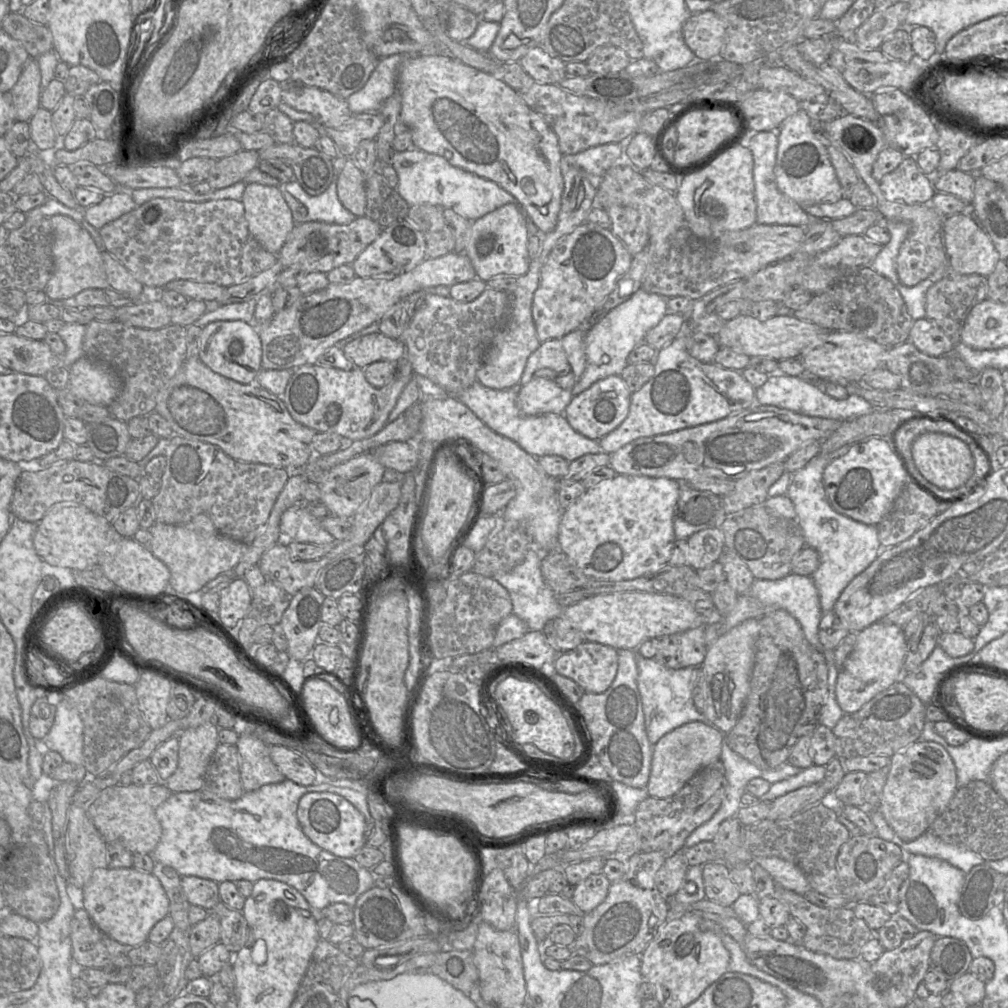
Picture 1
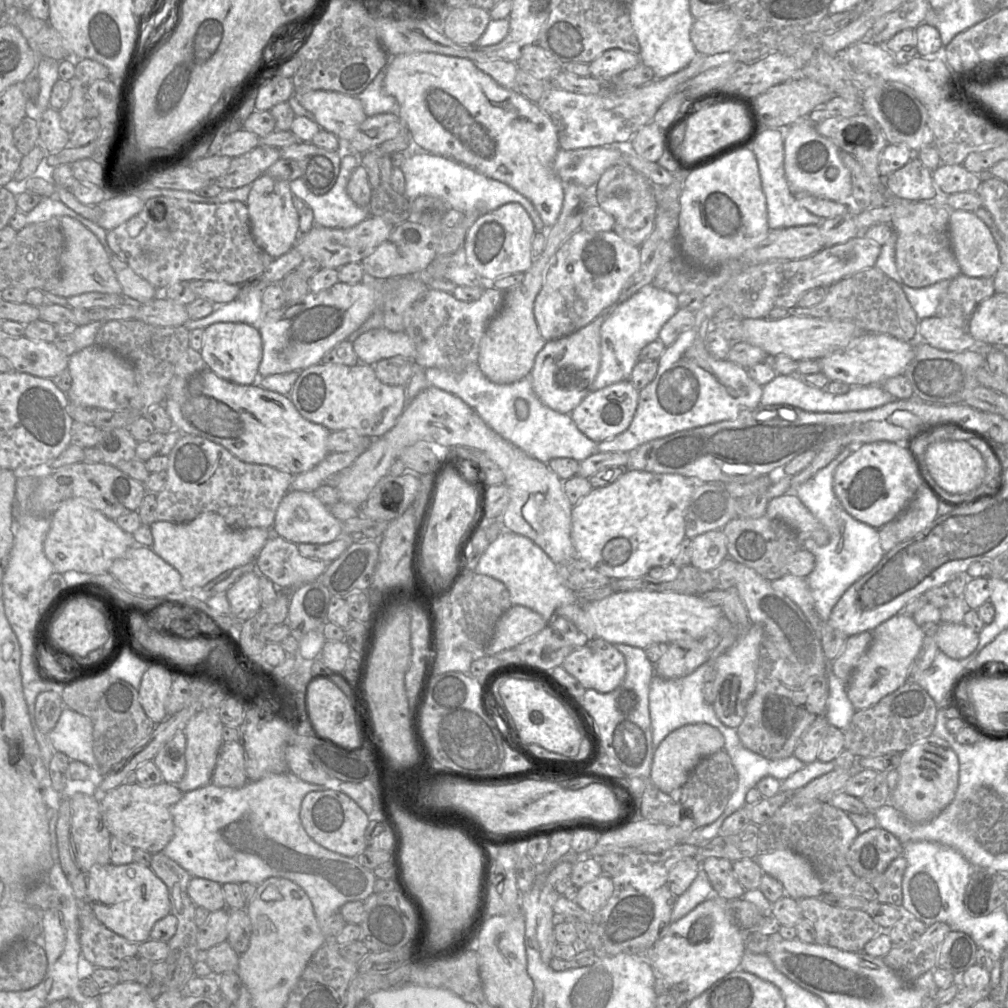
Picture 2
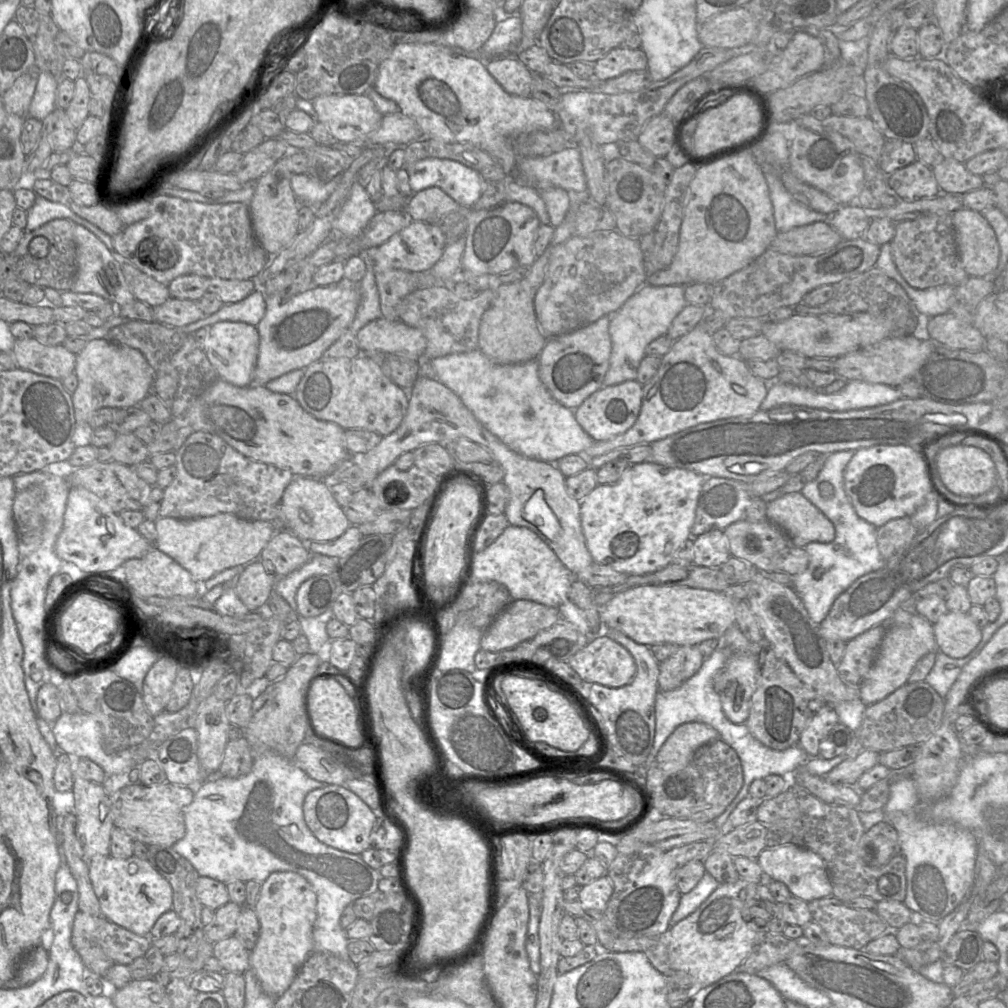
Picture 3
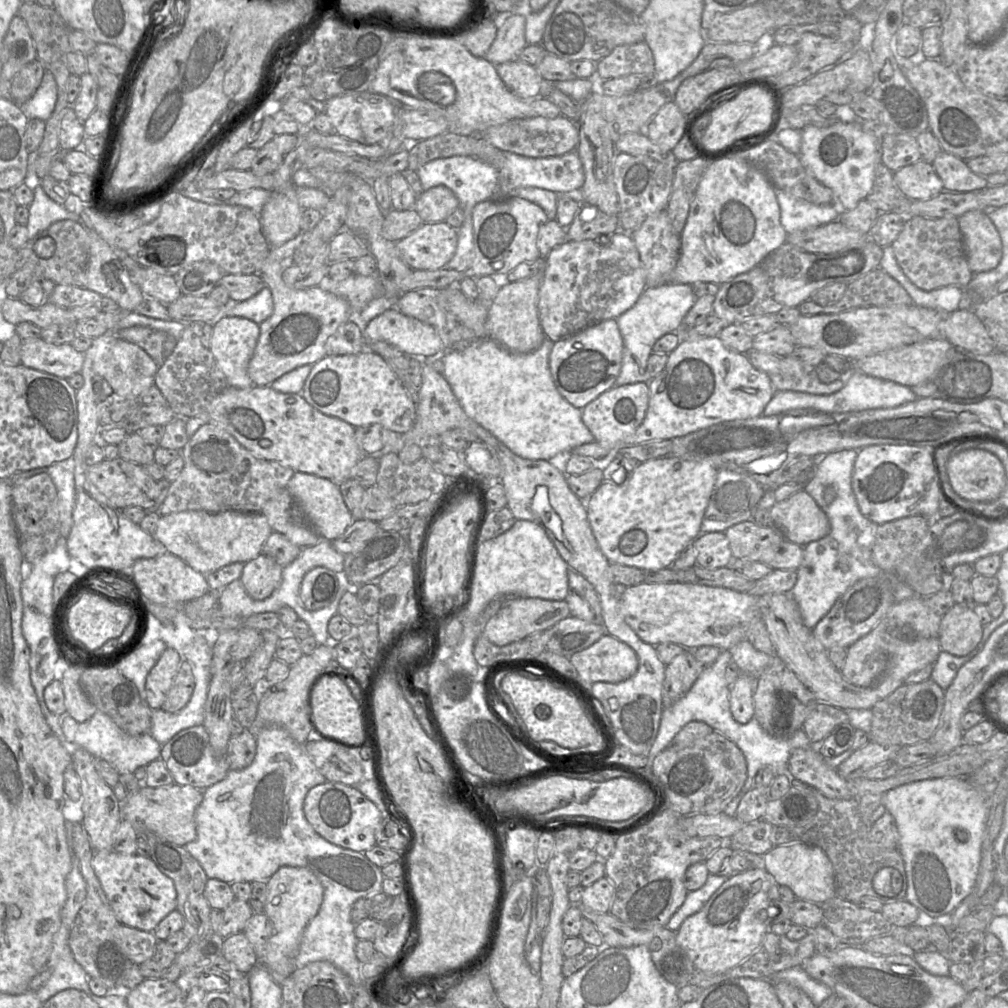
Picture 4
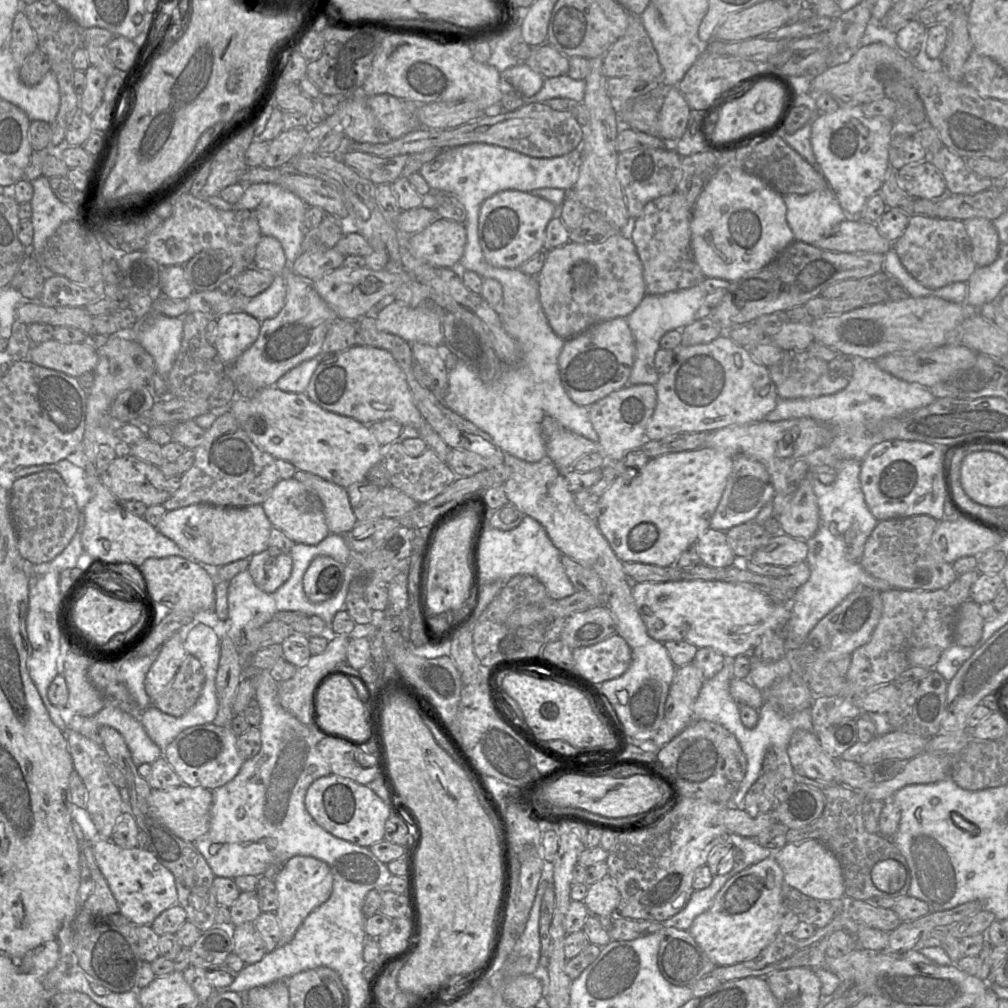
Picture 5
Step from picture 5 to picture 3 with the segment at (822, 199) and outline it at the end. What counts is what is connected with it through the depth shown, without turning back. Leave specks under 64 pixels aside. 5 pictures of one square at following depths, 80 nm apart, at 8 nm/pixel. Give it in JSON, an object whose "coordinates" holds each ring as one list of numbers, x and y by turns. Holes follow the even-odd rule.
{"coordinates":[[765,174,765,178,770,192,775,226,778,232,786,232,815,222,828,222,829,217,832,216,816,212,797,202,777,176]]}

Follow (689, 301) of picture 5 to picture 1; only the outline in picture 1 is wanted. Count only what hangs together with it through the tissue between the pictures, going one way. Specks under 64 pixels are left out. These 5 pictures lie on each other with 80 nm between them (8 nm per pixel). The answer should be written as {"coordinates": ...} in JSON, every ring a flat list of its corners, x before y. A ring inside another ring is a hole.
{"coordinates":[[641,288,627,301,609,311,585,335,586,366,579,381,572,389,577,396,595,382,608,376,618,375,628,365,629,353,644,342,649,330,654,328,667,314,666,298,659,294,648,293]]}

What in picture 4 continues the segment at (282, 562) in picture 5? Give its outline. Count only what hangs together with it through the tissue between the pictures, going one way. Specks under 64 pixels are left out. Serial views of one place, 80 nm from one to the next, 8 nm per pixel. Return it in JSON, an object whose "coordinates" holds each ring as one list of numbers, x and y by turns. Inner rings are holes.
{"coordinates":[[260,554,245,563,240,581,251,598,264,600,279,587,282,571,283,567,274,559]]}

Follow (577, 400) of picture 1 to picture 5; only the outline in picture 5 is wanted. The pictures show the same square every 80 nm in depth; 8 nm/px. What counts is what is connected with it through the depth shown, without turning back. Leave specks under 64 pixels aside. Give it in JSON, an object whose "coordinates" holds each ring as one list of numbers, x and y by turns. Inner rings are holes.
{"coordinates":[[639,384,639,385,627,385,627,386,625,386,624,388,622,388,620,390,617,390,617,391,614,391,614,392,610,393,609,395,607,395,603,399,599,400,598,402,596,402,596,403,594,403,594,404,592,404,592,405,590,405,588,407,588,413,589,413,589,418,590,418,591,424,592,424,594,430,596,431,596,433,597,433,597,435,599,437,599,444,601,446,602,453,607,458,607,461,616,462,616,461,622,459,631,450,641,449,642,445,646,441,653,441,653,440,646,440,645,430,646,430,646,426,647,426,650,418,652,417,652,415,654,413,656,404,657,404,657,393,656,393,655,385,652,385,652,384]]}

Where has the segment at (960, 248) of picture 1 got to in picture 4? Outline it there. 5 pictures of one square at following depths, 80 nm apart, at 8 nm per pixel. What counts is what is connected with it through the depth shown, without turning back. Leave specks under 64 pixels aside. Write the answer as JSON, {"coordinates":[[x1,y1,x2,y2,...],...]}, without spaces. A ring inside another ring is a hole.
{"coordinates":[[971,210,958,217,968,266,975,274,997,267,1002,258,1002,242,984,210]]}

